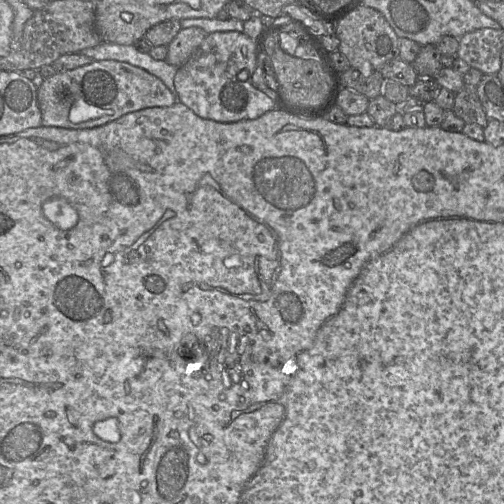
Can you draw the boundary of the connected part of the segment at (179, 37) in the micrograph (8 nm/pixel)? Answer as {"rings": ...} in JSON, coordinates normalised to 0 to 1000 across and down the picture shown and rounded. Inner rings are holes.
{"rings":[[[395,54],[359,56],[331,91],[329,121],[349,133],[363,129],[391,99],[411,65]]]}

